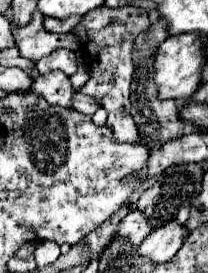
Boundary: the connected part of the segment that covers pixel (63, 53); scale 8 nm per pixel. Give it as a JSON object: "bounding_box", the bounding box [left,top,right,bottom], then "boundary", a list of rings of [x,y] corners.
{"bounding_box":[36,48,78,76],"boundary":[[[60,48],[60,50],[54,50],[50,56],[46,58],[40,58],[36,62],[36,68],[40,74],[48,74],[48,72],[54,72],[54,70],[62,70],[64,74],[72,76],[78,68],[78,62],[76,62],[76,54],[72,50],[66,50],[66,48]]]}

